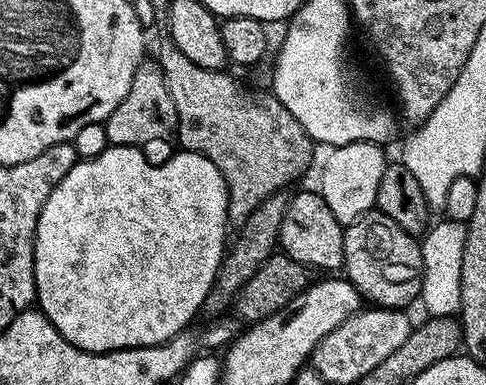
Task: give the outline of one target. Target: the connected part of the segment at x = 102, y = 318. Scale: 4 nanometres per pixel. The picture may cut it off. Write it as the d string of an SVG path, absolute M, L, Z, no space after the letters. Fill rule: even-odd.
M114 145L102 151L102 155L77 160L76 166L52 188L52 194L46 199L36 224L35 304L39 312L43 313L50 323L54 323L54 327L67 341L74 343L79 349L86 350L87 353L113 353L116 349L137 349L143 345L160 345L163 341L169 341L174 335L189 328L193 324L192 316L203 310L206 295L216 281L216 272L220 269L221 261L224 260L226 252L224 229L226 230L228 225L228 192L218 167L214 167L210 159L187 151L176 151L165 165L151 165L144 158L144 153L145 150L140 147Z

